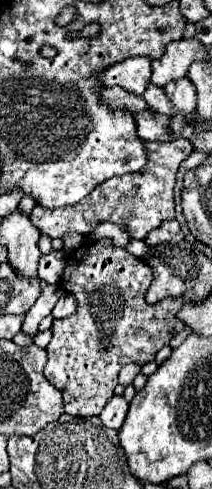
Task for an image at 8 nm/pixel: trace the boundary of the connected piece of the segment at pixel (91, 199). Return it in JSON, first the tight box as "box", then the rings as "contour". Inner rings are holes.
{"box":[30,137,192,239],"contour":[[[184,137],[172,139],[172,141],[142,141],[148,145],[148,163],[144,169],[136,173],[126,173],[120,177],[112,177],[100,185],[94,187],[84,201],[60,207],[60,209],[44,209],[42,205],[34,205],[30,219],[40,229],[42,235],[56,239],[64,237],[68,233],[90,233],[98,221],[112,221],[116,225],[126,223],[128,231],[134,239],[144,239],[152,229],[160,227],[162,221],[172,221],[176,217],[174,211],[174,183],[176,183],[176,171],[180,163],[192,153],[192,143]]]}

